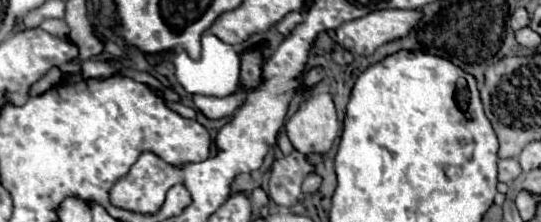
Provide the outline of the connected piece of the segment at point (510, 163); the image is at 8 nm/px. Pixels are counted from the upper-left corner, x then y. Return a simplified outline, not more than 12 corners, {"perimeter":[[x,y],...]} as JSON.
{"perimeter":[[499,159],[499,181],[511,183],[521,175],[517,159]]}

